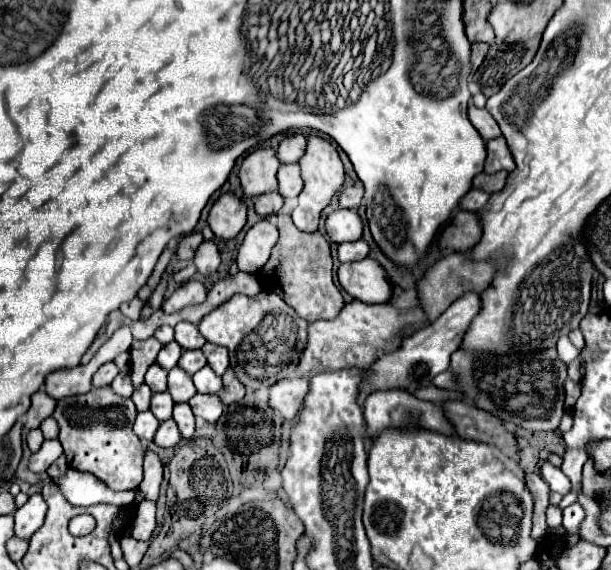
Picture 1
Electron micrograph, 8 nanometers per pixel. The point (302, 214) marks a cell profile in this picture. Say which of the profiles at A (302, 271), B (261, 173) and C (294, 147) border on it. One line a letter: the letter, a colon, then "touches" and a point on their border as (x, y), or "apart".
A: touches (299, 228)
B: apart
C: touches (304, 151)

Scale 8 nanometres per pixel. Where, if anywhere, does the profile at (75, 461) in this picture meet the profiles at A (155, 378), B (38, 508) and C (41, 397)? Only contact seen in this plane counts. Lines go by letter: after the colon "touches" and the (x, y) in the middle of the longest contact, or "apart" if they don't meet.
A: apart
B: apart
C: touches (54, 407)

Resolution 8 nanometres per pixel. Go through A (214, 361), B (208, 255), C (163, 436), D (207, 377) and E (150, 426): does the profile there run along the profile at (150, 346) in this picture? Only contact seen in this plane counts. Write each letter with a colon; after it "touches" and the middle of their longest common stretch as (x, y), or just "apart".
A: apart
B: apart
C: apart
D: apart
E: apart

